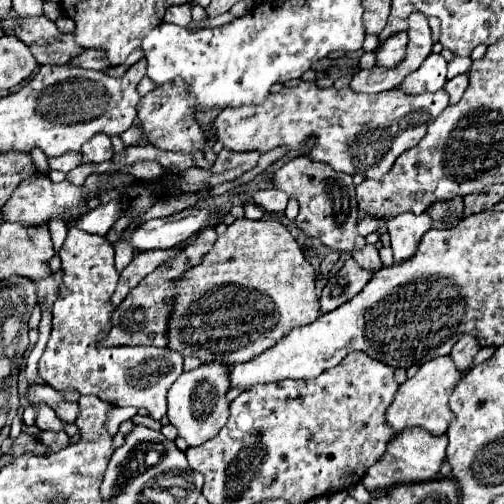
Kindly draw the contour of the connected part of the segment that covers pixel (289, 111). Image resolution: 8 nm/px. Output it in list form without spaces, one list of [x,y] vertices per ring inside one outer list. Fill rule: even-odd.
[[[301,82],[297,88],[283,88],[279,94],[271,94],[265,104],[259,108],[227,108],[221,112],[215,122],[215,138],[223,144],[223,148],[237,150],[237,152],[249,152],[259,150],[267,152],[275,146],[289,146],[291,150],[299,150],[303,140],[313,138],[315,146],[309,152],[309,158],[317,162],[325,162],[333,166],[333,170],[347,172],[351,176],[361,178],[373,178],[379,180],[383,174],[387,174],[397,160],[399,154],[419,144],[419,140],[427,132],[427,124],[435,120],[449,104],[449,94],[445,90],[435,94],[421,94],[421,96],[409,96],[401,90],[387,90],[379,92],[369,98],[369,94],[353,94],[351,88],[317,88],[313,82]]]

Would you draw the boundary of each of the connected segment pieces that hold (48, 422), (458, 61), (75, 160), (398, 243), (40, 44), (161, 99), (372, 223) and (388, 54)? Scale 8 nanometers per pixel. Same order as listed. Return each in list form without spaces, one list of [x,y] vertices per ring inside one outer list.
[[[33,404],[31,408],[35,408],[35,426],[39,430],[63,430],[63,422],[57,420],[53,408],[49,408],[47,404]]]
[[[455,56],[455,58],[449,62],[449,72],[447,72],[447,78],[453,78],[453,76],[457,76],[457,74],[467,72],[471,64],[473,64],[473,60],[471,60],[471,58],[457,58],[457,56]]]
[[[67,152],[65,156],[49,158],[49,168],[51,170],[63,170],[69,172],[81,164],[81,152]]]
[[[405,212],[387,222],[393,258],[397,264],[403,260],[409,260],[417,252],[419,242],[427,230],[431,230],[431,218],[427,214],[417,216],[417,214]]]
[[[41,16],[41,20],[25,20],[25,24],[17,28],[15,36],[29,46],[39,64],[69,64],[75,56],[83,52],[83,48],[77,46],[73,34],[57,30],[55,22],[45,16]]]
[[[175,80],[173,84],[163,84],[145,94],[139,102],[139,124],[143,134],[147,136],[149,144],[161,148],[161,150],[171,150],[171,152],[193,152],[193,150],[203,150],[205,144],[205,134],[199,128],[195,116],[193,116],[193,98],[185,92],[185,82]]]
[[[363,218],[361,222],[357,222],[357,232],[361,234],[361,236],[367,236],[367,234],[371,234],[371,232],[377,232],[377,228],[379,228],[379,222],[377,220],[373,220],[373,218]]]
[[[407,32],[393,34],[393,36],[391,36],[389,40],[385,40],[375,52],[377,52],[377,62],[379,62],[379,66],[395,68],[395,66],[405,58],[405,52],[407,52]]]

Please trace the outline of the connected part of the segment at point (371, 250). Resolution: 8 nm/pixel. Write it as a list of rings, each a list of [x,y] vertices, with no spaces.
[[[367,244],[363,250],[353,252],[353,260],[355,260],[361,268],[369,270],[371,274],[375,274],[375,272],[379,272],[379,270],[383,268],[383,264],[381,264],[381,260],[379,260],[377,248],[375,248],[375,246],[369,246],[369,244]]]

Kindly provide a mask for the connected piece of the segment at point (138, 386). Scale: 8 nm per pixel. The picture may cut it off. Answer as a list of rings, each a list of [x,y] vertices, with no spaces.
[[[77,226],[69,228],[67,240],[59,250],[61,266],[65,270],[57,300],[53,304],[53,330],[47,342],[47,348],[39,360],[39,376],[45,384],[53,386],[55,390],[71,390],[75,388],[79,394],[93,394],[101,400],[115,404],[115,406],[133,406],[145,408],[151,418],[161,420],[167,414],[167,390],[183,372],[183,358],[169,348],[155,348],[155,346],[123,346],[123,348],[101,348],[95,340],[104,338],[111,329],[113,306],[109,304],[109,296],[119,280],[119,274],[113,266],[113,246],[97,234],[81,232]]]

